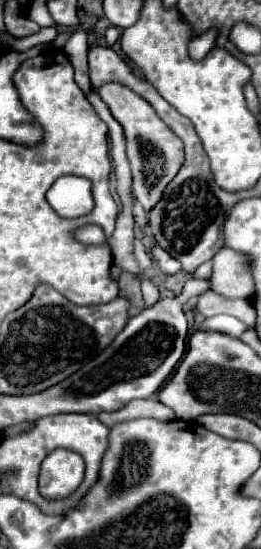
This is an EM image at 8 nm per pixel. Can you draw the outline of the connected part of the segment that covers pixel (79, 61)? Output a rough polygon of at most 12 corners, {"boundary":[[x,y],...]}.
{"boundary":[[76,29],[66,55],[80,89],[92,91],[86,61],[86,33]]}

